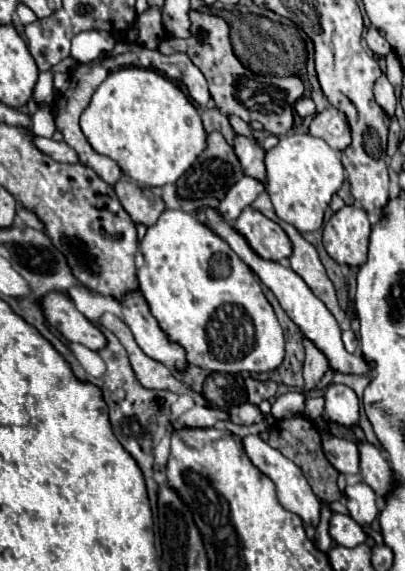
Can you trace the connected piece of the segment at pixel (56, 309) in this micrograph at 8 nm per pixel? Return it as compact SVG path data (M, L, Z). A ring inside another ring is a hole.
M49 295L49 299L43 299L43 309L47 321L57 327L67 341L81 343L93 351L107 347L105 335L77 311L67 295Z

